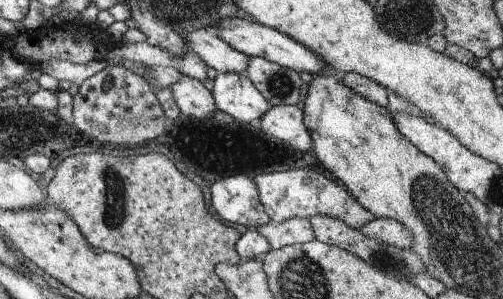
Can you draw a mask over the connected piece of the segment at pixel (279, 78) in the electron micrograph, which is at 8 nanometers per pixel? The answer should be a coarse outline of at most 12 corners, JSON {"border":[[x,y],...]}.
{"border":[[251,57],[244,73],[271,106],[296,105],[302,78]]}

